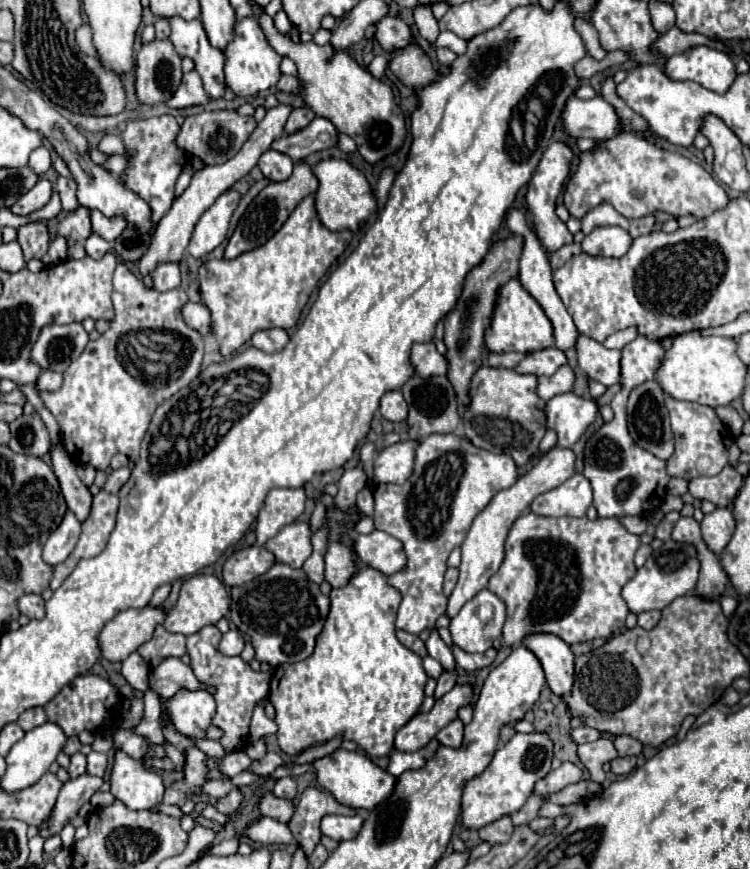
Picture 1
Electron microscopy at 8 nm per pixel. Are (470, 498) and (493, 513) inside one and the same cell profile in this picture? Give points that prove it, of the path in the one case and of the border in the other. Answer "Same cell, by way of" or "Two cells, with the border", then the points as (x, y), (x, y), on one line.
Two cells, with the border (461, 547), (474, 518), (484, 511), (484, 508), (498, 492), (513, 486), (519, 477)

